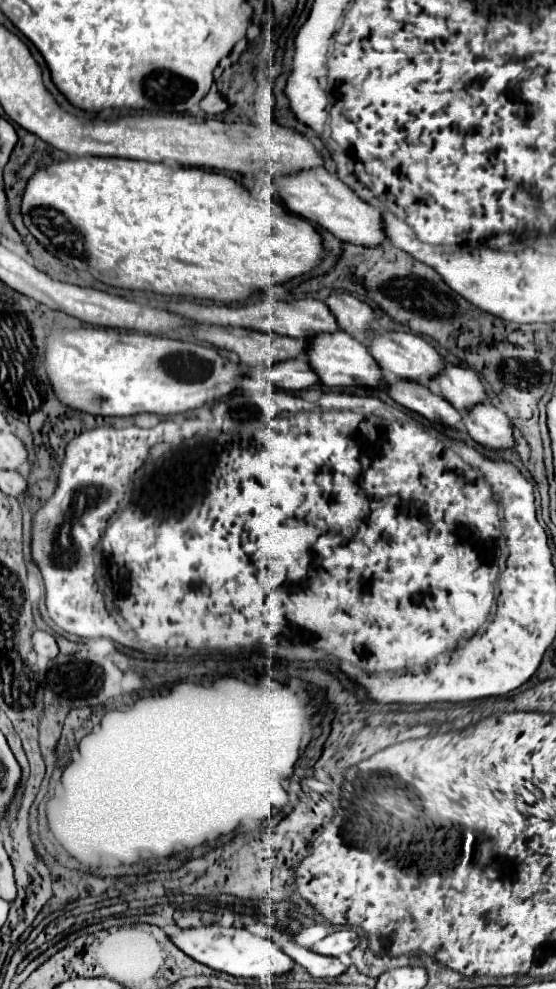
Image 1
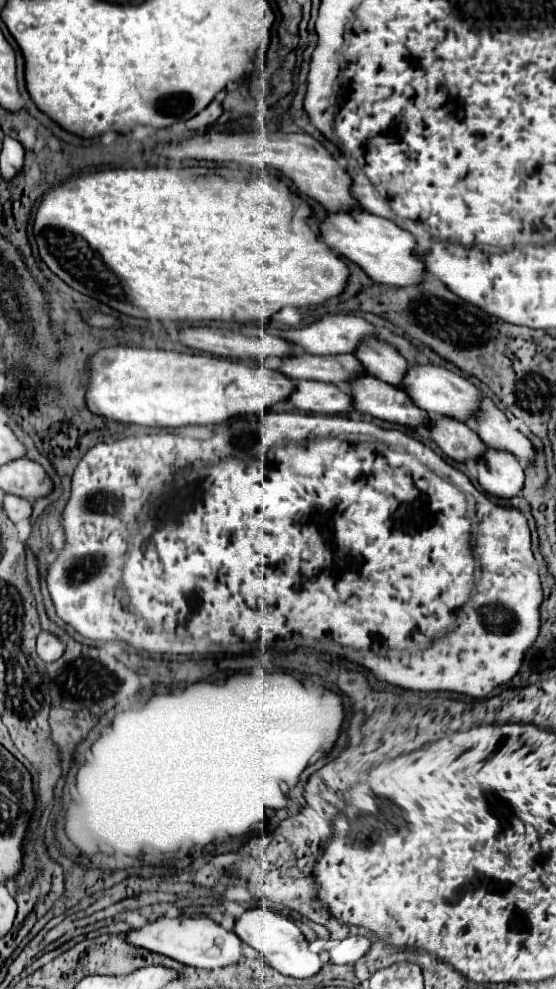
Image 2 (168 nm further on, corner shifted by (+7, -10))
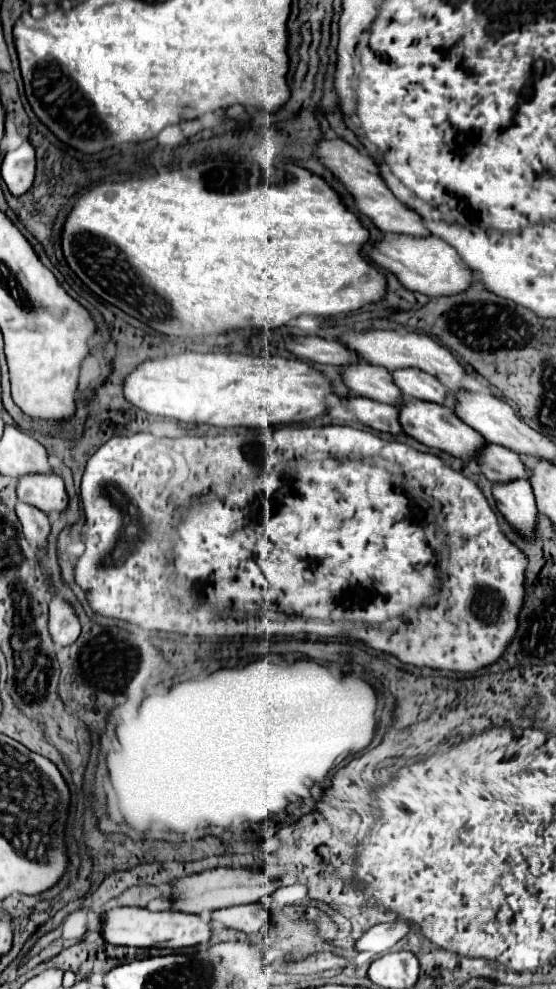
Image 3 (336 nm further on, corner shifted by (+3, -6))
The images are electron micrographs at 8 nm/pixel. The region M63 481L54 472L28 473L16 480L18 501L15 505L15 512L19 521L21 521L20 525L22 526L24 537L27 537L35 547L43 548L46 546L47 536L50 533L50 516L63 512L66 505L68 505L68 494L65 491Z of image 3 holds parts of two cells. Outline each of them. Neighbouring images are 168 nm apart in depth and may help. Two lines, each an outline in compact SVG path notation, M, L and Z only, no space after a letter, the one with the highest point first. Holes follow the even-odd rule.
M28 473L16 480L16 495L23 501L50 516L66 509L68 494L64 480L57 473Z
M21 500L16 502L15 512L21 521L24 537L27 537L35 547L46 546L47 536L50 533L50 515L43 513L41 509L37 509L33 505L23 503Z

